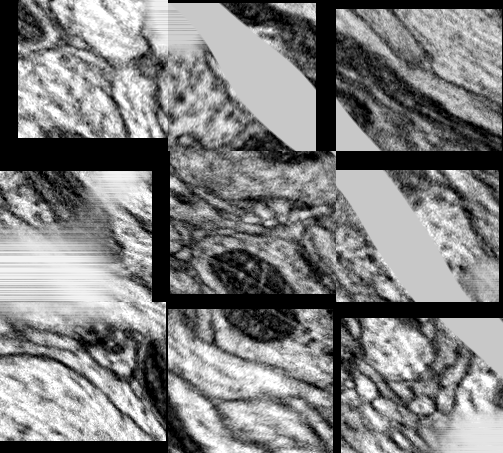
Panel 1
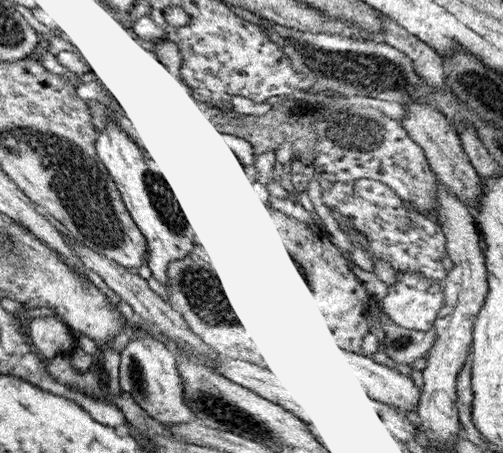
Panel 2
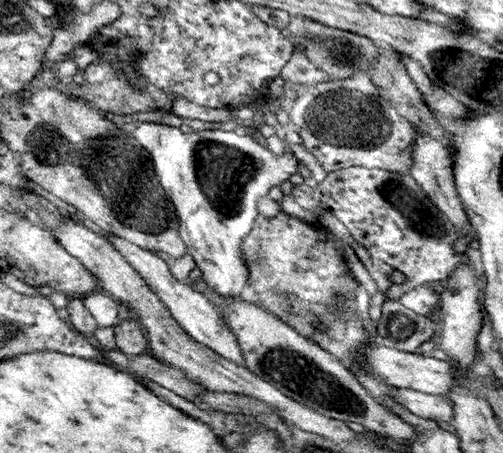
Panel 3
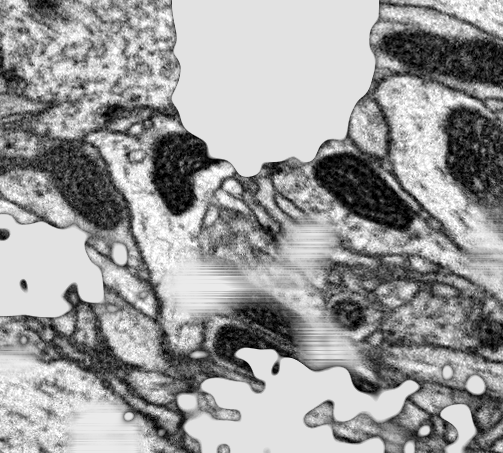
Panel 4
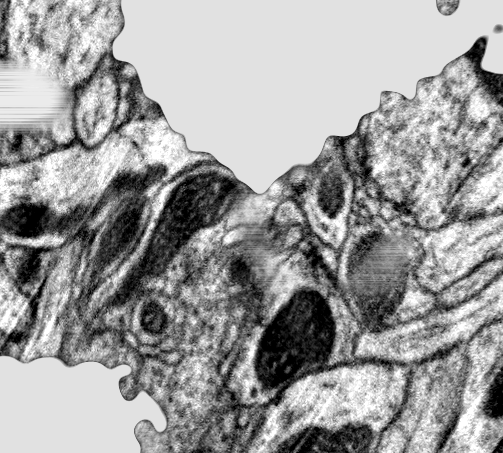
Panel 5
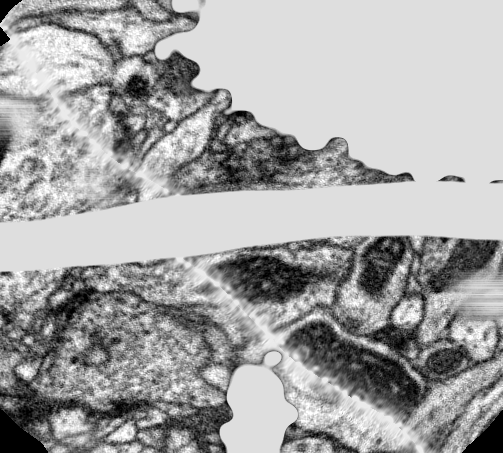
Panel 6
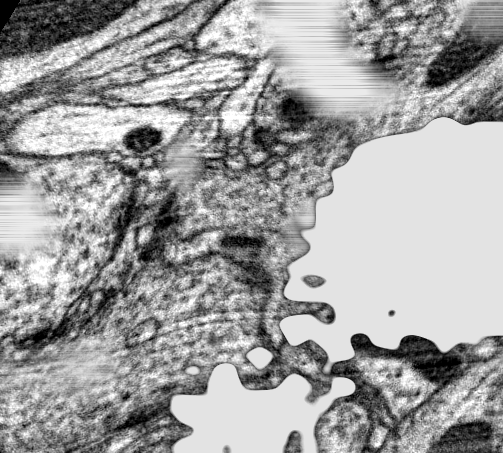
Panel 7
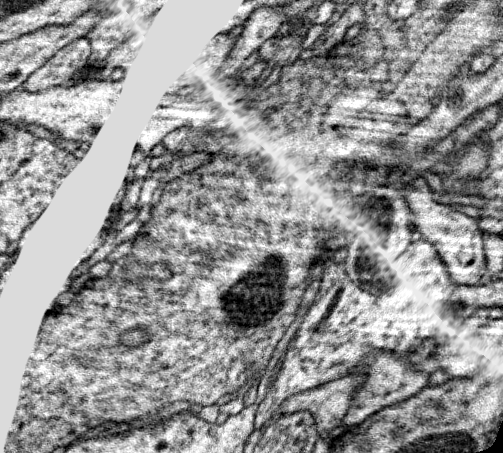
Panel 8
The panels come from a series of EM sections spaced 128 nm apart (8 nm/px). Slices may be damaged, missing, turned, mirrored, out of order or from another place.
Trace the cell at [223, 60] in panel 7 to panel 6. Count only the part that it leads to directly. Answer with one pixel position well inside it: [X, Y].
[126, 33]

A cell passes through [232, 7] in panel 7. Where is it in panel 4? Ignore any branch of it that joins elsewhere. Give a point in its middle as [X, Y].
[492, 196]

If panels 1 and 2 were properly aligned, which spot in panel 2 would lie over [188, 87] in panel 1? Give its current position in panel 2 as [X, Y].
[234, 53]

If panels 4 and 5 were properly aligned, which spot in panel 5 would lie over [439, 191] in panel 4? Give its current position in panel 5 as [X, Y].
[287, 416]

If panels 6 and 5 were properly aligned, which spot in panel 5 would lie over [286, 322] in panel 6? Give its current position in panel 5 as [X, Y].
[169, 180]

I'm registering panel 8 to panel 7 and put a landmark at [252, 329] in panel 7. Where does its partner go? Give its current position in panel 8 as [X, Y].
[240, 349]

